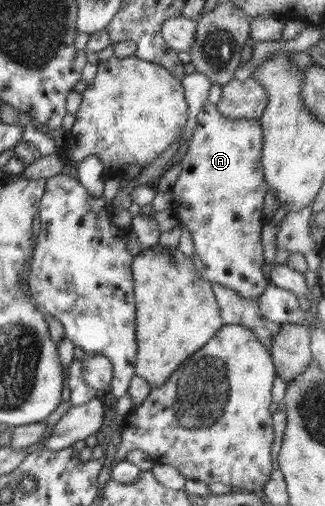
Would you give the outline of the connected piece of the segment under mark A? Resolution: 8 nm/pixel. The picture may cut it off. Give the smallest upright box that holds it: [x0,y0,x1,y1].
[170,101,267,299]

